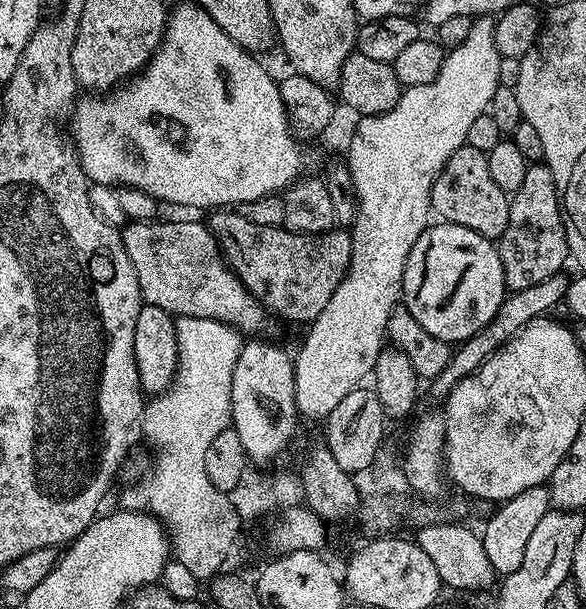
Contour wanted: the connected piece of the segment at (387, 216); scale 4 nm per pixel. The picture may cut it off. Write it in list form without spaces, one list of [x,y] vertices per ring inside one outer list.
[[[483,16],[471,21],[464,44],[445,55],[439,74],[431,83],[403,89],[398,102],[383,114],[368,114],[357,119],[358,127],[350,138],[350,151],[344,162],[351,172],[351,183],[357,198],[357,214],[350,235],[350,266],[340,280],[332,300],[324,304],[324,312],[309,323],[306,343],[294,358],[294,399],[299,415],[324,420],[362,382],[374,373],[374,365],[388,342],[390,317],[402,302],[402,277],[412,244],[426,231],[432,218],[430,193],[436,176],[448,164],[452,152],[466,145],[468,127],[476,116],[487,113],[490,101],[499,86],[501,55],[493,40],[494,22]]]

